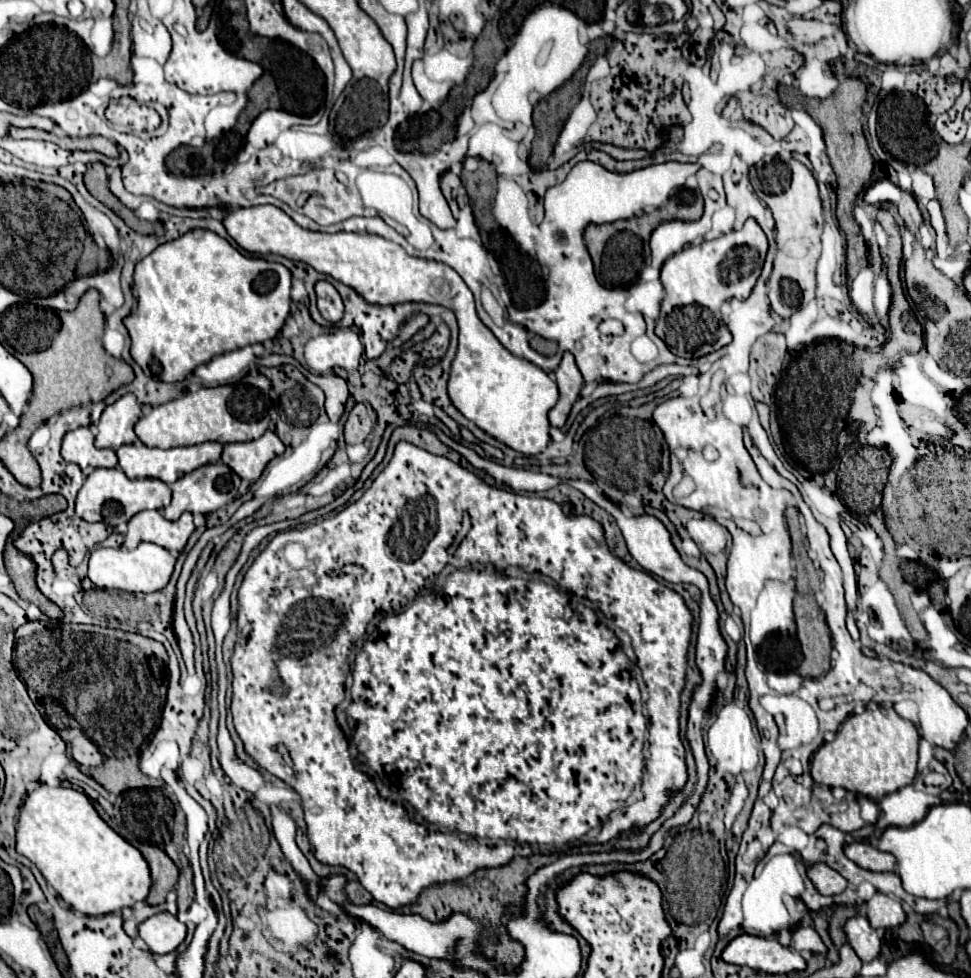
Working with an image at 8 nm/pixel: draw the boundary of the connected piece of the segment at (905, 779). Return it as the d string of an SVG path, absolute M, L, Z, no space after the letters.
M892 705L868 707L862 715L850 715L836 733L836 739L824 743L812 757L812 779L828 787L842 787L872 799L880 799L910 785L918 763L918 729L902 719Z

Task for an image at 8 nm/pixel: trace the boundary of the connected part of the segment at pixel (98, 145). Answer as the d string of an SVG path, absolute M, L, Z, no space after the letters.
M60 137L56 141L62 149L78 149L78 151L98 151L104 153L106 157L118 157L118 149L112 141L108 141L106 137Z

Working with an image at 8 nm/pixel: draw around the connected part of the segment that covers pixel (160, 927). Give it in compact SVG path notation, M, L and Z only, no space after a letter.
M164 911L140 923L138 933L152 953L172 953L184 941L186 925Z

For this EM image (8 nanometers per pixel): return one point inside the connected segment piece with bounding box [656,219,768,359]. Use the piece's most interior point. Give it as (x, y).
(700, 278)

